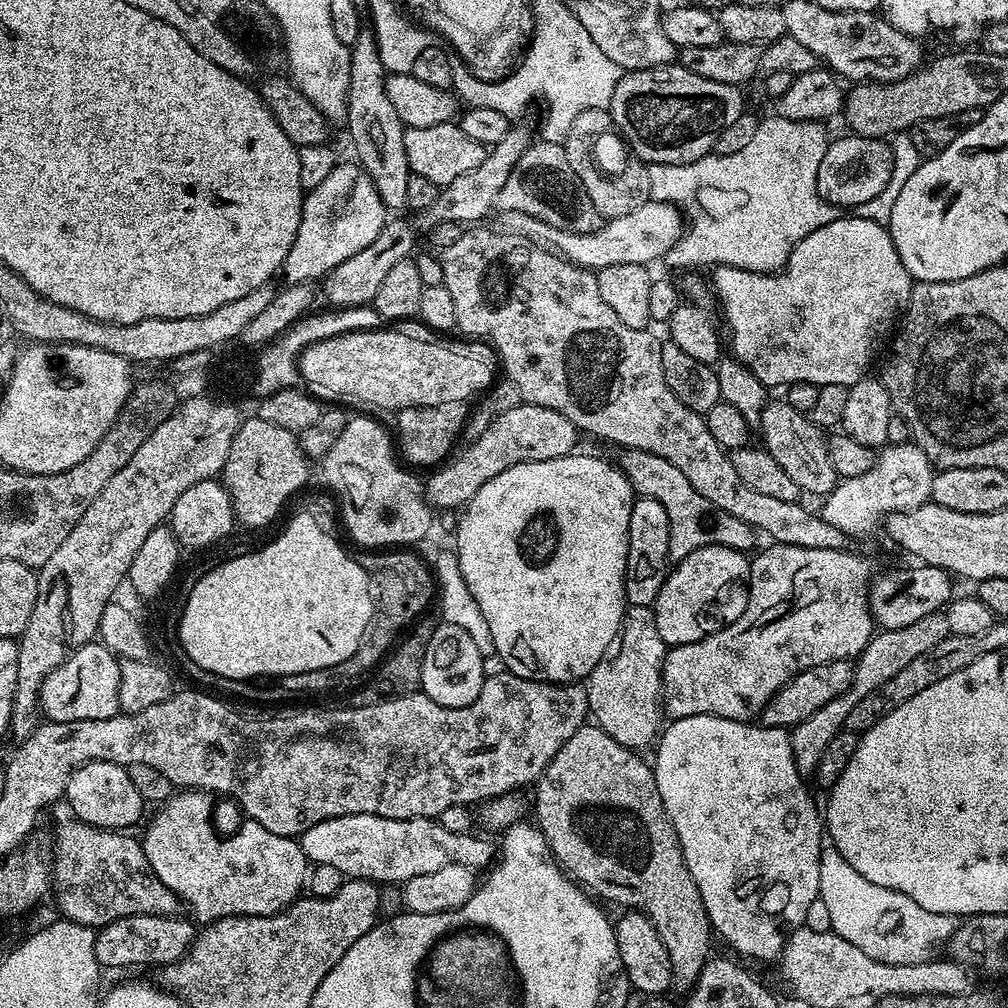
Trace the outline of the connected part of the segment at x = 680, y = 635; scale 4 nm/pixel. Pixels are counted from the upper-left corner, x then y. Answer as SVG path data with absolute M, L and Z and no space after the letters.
M702 546L702 550L694 550L694 554L675 561L668 577L664 579L662 590L658 590L656 603L651 605L658 634L662 634L662 642L666 646L698 642L726 625L738 622L748 605L747 582L751 569L752 565L745 553L726 546Z

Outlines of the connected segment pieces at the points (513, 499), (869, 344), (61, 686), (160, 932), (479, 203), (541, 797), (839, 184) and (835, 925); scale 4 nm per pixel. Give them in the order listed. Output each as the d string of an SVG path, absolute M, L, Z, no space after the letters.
M580 455L550 458L542 462L526 462L510 466L510 470L502 470L502 474L490 478L490 482L486 482L486 486L482 486L482 490L478 490L478 494L474 494L474 498L468 500L455 525L457 528L454 547L458 554L462 578L466 578L466 586L470 586L470 594L474 594L478 610L482 610L482 618L486 618L486 626L490 626L490 638L494 638L498 660L504 663L501 665L507 671L513 672L518 678L541 680L547 684L574 684L583 681L592 673L594 666L598 666L602 654L606 654L610 642L614 642L620 624L624 621L624 575L628 569L630 510L634 499L632 484L615 463L607 464L596 456Z
M840 214L837 215L836 219L831 220L826 226L818 226L818 230L814 230L814 234L810 234L806 238L802 238L802 242L798 242L798 246L790 254L790 258L784 263L784 267L780 269L779 272L747 272L745 268L732 268L728 264L722 264L711 269L712 276L710 275L710 288L714 293L714 296L717 296L720 299L720 308L724 311L724 320L728 323L728 336L726 332L726 340L732 343L732 352L731 355L735 359L739 360L749 372L754 374L754 378L758 378L758 382L762 382L769 389L775 390L776 387L781 384L781 386L787 386L789 384L797 384L798 382L810 382L811 384L843 384L845 386L851 386L857 384L859 380L865 379L868 367L872 364L872 359L876 356L876 347L880 344L880 339L887 334L888 331L891 333L893 331L894 325L897 323L898 317L903 313L904 309L908 306L908 299L912 293L912 285L914 283L912 275L906 270L906 266L902 266L902 258L898 258L898 250L894 246L894 242L890 238L887 227L885 225L874 222L873 220L867 220L862 218L858 214Z
M89 642L83 644L77 652L73 652L71 656L65 660L62 666L58 666L48 677L42 682L40 687L40 711L49 721L52 722L78 722L79 720L97 720L98 718L110 718L120 712L120 703L118 702L118 682L120 681L120 660L108 648L99 642Z
M134 914L130 918L118 918L110 922L105 928L97 931L94 938L94 958L99 962L101 969L108 968L140 968L143 964L149 964L153 970L159 970L178 962L188 952L188 947L194 942L198 928L191 919L183 915L175 916L155 916L154 914Z
M514 126L494 147L487 149L482 158L482 166L474 166L470 174L462 174L462 178L454 178L454 182L441 187L438 198L434 198L434 206L430 206L422 214L425 225L431 226L438 222L458 222L462 226L472 226L483 216L488 216L496 208L496 199L502 191L506 178L510 178L510 170L518 166L518 158L527 150L530 143L528 132L520 126Z
M585 723L584 727L576 731L574 738L570 738L564 743L562 750L558 750L558 754L554 754L554 758L548 763L539 780L536 781L534 785L534 791L536 791L536 817L534 817L534 820L540 832L546 838L548 850L552 853L556 863L577 884L583 886L589 893L595 894L601 901L613 900L616 904L624 904L620 906L625 909L644 912L648 915L650 922L654 922L654 930L658 930L658 938L662 938L662 946L666 946L666 950L670 954L670 966L672 967L672 978L675 981L675 991L678 990L680 994L687 994L692 991L692 986L698 982L698 974L702 974L702 970L713 955L712 940L714 941L714 933L712 923L709 922L706 914L706 906L702 906L702 894L698 894L698 886L694 886L694 878L690 878L690 870L682 858L678 834L662 806L662 794L658 794L658 782L656 781L653 765L649 761L647 764L640 756L643 755L637 754L633 749L622 746L618 742L614 742L614 738L610 738L610 734L606 734L595 723Z
M847 134L841 140L833 139L826 154L822 154L822 166L818 166L818 194L840 210L856 210L870 202L890 182L894 148L887 139L874 136Z
M831 846L820 849L818 900L828 911L831 931L846 938L846 942L854 942L862 954L870 954L870 958L887 964L917 964L933 959L937 955L936 948L943 949L958 927L957 917L922 910L914 898L906 898L906 894L898 890L862 878L862 874Z

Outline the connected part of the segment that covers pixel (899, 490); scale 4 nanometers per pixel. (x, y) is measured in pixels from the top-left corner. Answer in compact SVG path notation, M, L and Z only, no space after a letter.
M889 443L879 449L874 466L866 470L866 474L858 474L858 478L843 478L836 489L823 497L819 505L820 517L830 526L838 526L849 538L868 536L892 512L914 510L918 506L929 503L932 499L932 478L934 465L928 461L924 451L916 444Z

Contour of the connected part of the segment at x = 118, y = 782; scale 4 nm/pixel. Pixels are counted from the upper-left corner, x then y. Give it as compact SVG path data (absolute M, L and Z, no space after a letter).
M91 760L89 764L83 764L68 783L66 801L72 807L71 815L95 828L107 828L109 830L128 830L131 824L140 820L140 815L146 809L145 800L140 797L138 790L134 790L134 782L130 782L130 774L123 764L114 762L98 762Z

